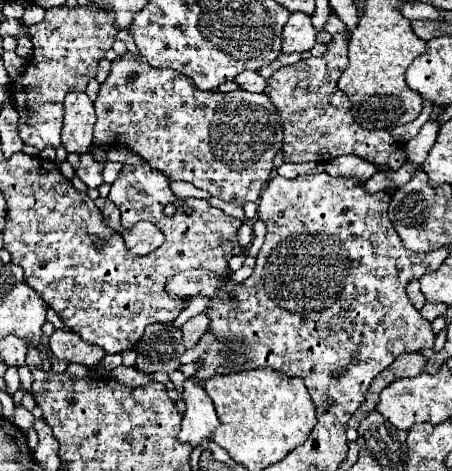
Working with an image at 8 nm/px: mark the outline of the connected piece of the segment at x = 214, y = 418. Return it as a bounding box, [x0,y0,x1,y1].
[180,379,220,447]

